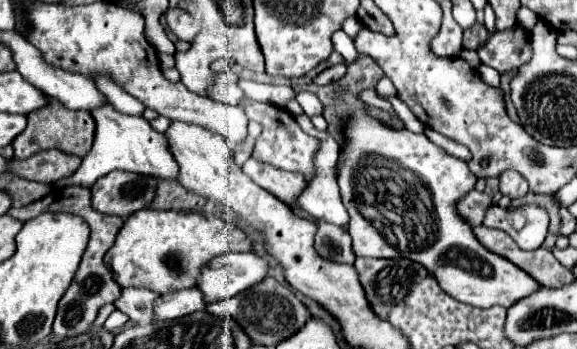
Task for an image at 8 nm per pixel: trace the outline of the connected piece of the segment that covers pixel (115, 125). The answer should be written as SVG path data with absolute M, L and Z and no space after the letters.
M106 104L104 108L94 110L92 116L96 120L96 136L94 136L92 150L82 160L78 170L68 178L58 180L56 186L60 186L60 188L62 186L86 186L86 188L90 188L98 178L102 178L114 170L126 170L126 172L134 172L134 174L142 174L142 176L154 176L158 180L176 180L178 182L180 168L170 152L168 138L164 132L154 130L150 126L150 122L140 116L120 114L112 104Z

